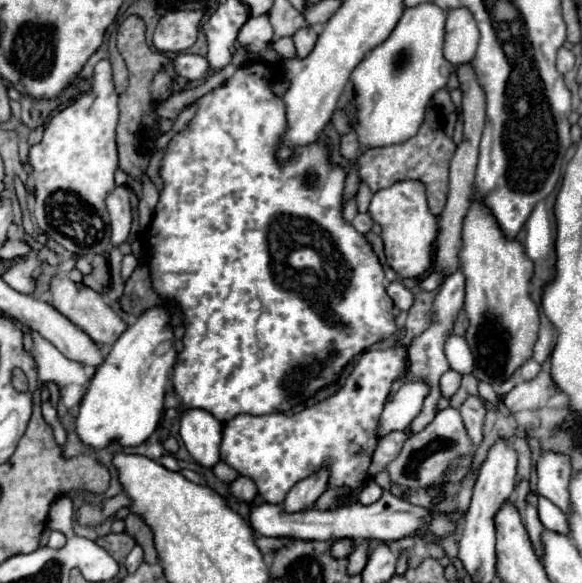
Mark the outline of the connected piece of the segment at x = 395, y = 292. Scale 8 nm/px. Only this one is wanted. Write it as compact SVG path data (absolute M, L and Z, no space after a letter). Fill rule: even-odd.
M398 279L388 285L388 295L392 297L394 305L396 305L400 311L408 311L408 309L412 307L412 303L414 303L412 291L410 291L408 287L404 287L402 281L398 281Z

